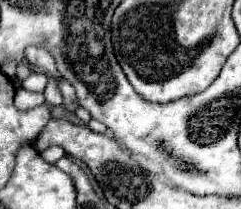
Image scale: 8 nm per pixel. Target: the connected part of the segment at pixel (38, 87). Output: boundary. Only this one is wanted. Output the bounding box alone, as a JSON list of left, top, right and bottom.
[22,73,46,91]

